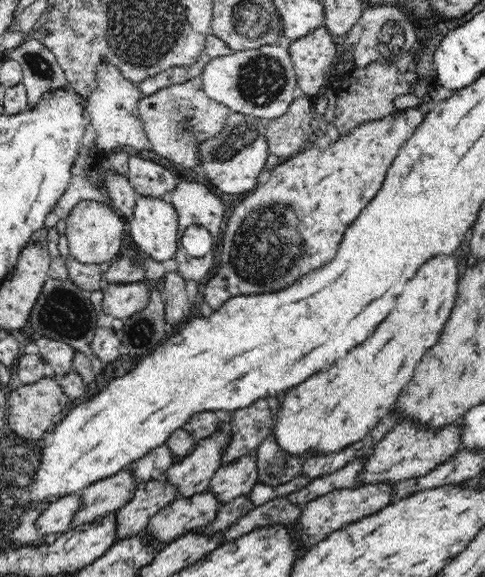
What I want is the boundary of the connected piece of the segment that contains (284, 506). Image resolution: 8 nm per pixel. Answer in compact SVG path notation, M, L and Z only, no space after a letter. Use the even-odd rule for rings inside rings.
M277 497L267 501L265 504L250 510L225 530L222 544L235 542L235 540L243 538L243 535L249 534L252 530L268 527L273 523L291 525L296 522L301 510L302 507L289 502L288 497Z

